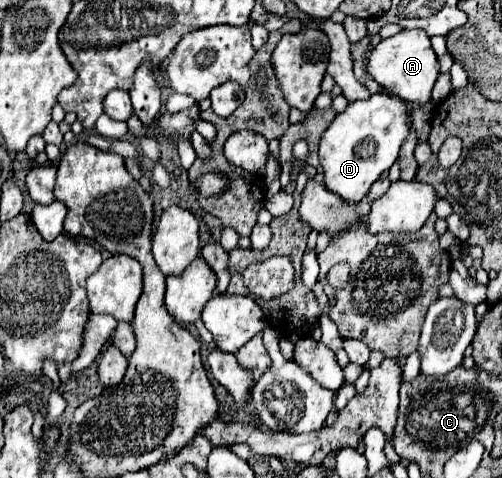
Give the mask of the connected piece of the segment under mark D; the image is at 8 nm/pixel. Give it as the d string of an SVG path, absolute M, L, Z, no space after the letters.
M377 93L365 101L353 101L323 131L319 141L319 165L323 167L323 185L347 203L359 203L369 187L387 171L409 135L411 111L399 97Z

